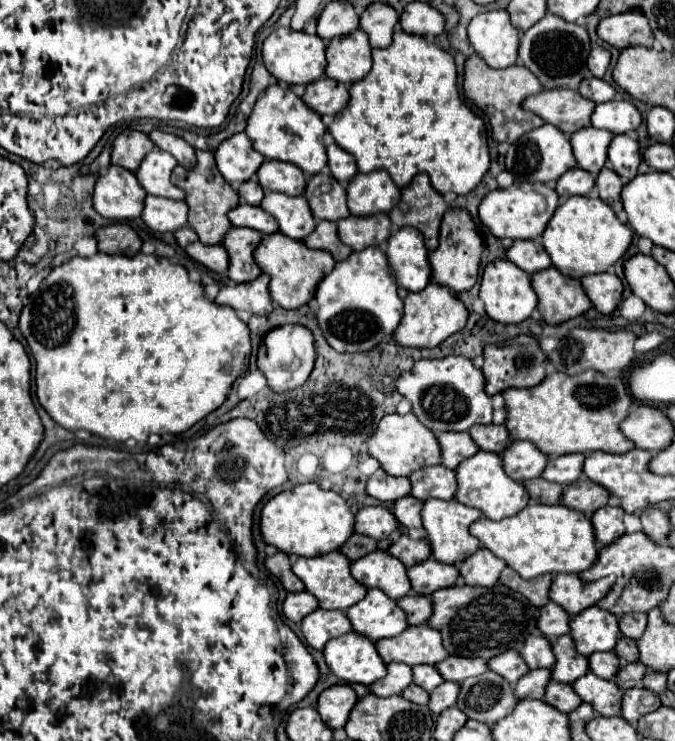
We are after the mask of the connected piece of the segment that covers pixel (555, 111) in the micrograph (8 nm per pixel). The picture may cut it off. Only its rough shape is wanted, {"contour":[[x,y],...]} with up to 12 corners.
{"contour":[[540,91],[522,109],[572,135],[596,103],[578,91]]}

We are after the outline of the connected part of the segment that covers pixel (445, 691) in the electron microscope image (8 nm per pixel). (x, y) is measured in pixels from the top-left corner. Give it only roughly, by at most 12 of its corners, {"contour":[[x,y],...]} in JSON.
{"contour":[[460,683],[432,691],[428,707],[438,715],[458,701]]}

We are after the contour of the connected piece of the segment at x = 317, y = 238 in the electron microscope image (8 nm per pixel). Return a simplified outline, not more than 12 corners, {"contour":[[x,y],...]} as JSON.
{"contour":[[320,221],[304,239],[310,249],[328,251],[336,261],[352,253],[340,243],[336,223]]}

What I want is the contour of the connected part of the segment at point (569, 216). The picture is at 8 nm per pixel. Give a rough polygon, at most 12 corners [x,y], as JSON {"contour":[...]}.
{"contour":[[570,197],[542,245],[568,277],[602,273],[632,231],[598,197]]}

